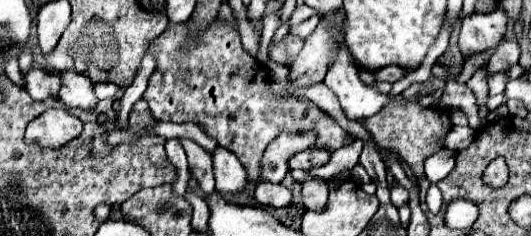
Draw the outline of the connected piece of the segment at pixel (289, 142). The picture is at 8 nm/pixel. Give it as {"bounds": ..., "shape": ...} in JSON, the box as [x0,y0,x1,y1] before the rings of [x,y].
{"bounds":[245,129,317,197],"shape":[[[309,129],[305,133],[279,133],[263,153],[261,177],[257,181],[249,183],[249,189],[245,189],[245,195],[253,197],[255,185],[261,181],[281,183],[289,171],[289,167],[287,167],[289,157],[293,157],[295,153],[299,153],[307,147],[313,147],[315,139],[317,139],[317,133],[313,133],[313,129]]]}

